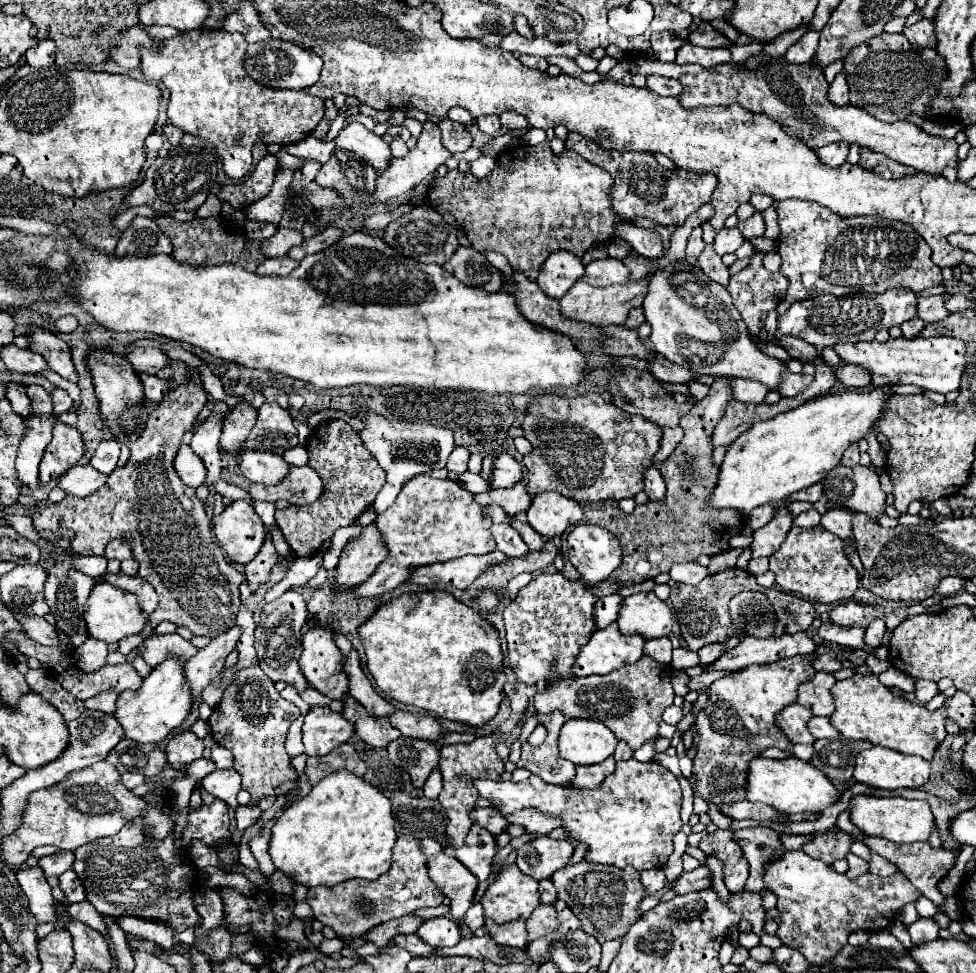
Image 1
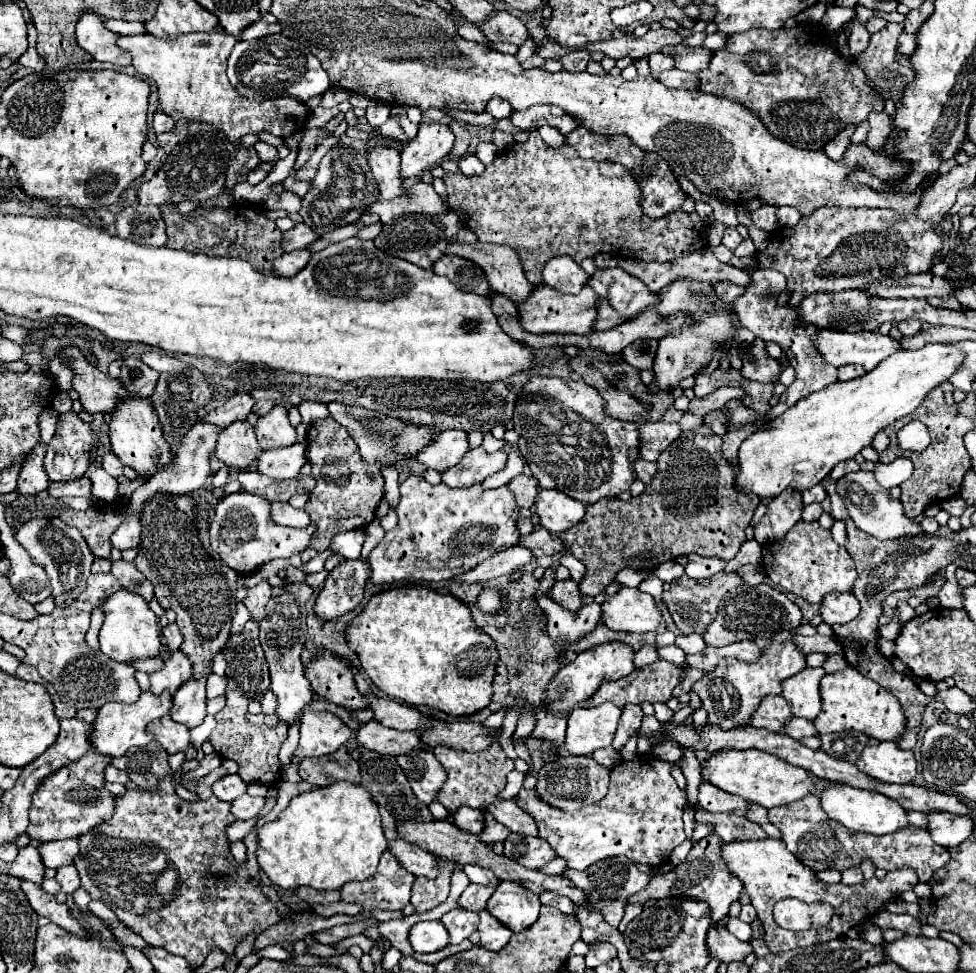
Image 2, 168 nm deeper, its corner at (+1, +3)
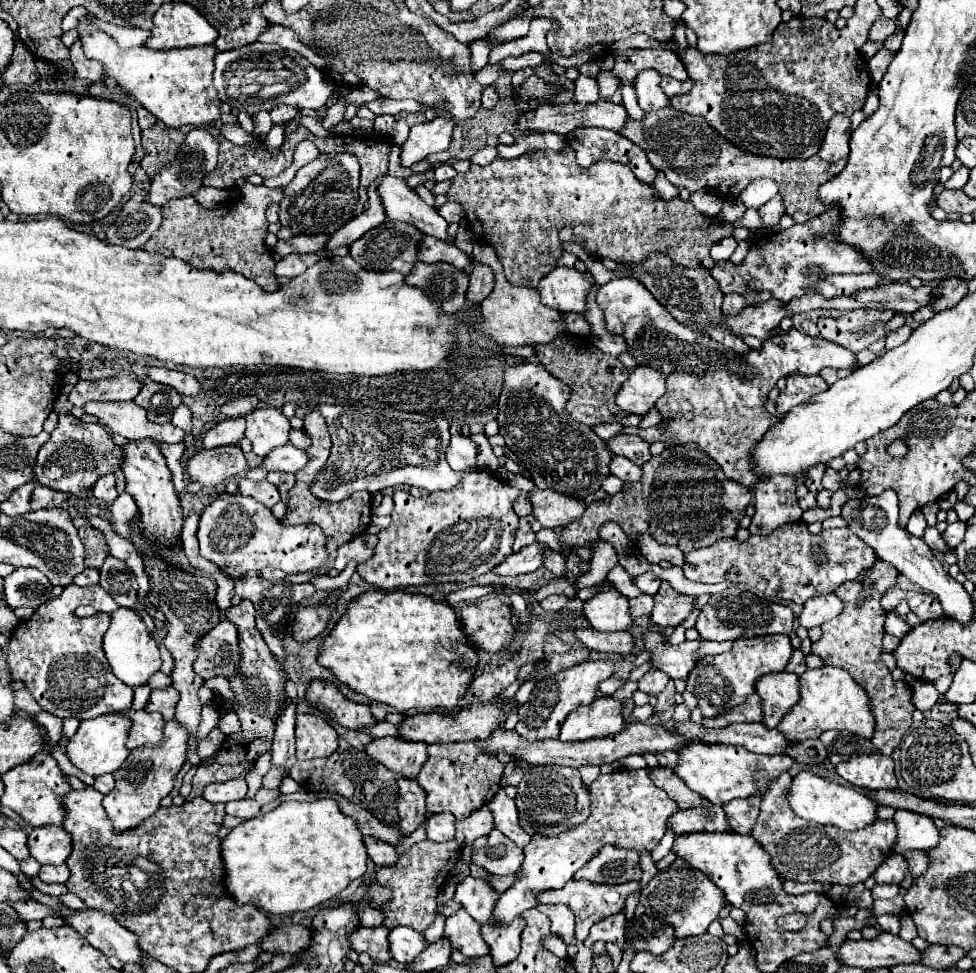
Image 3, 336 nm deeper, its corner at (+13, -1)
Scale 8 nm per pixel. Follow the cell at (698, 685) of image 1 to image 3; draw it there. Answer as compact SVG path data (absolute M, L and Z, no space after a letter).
M669 679L669 683L667 683L667 687L663 689L663 693L657 697L657 705L655 705L655 711L657 713L663 713L663 711L667 711L669 707L673 707L673 695L675 695L675 685L673 685L673 679Z

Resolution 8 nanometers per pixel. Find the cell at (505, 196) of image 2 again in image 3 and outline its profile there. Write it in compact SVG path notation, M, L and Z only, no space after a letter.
M565 147L561 151L551 151L551 149L539 149L539 151L533 151L533 153L527 153L527 155L521 155L521 157L515 157L515 159L501 159L497 157L493 163L485 165L485 167L479 167L479 165L471 165L471 169L467 173L459 173L453 181L451 181L451 187L449 191L445 193L447 201L459 201L463 205L463 211L465 211L465 219L471 227L471 233L481 241L481 243L487 243L495 249L501 265L503 265L503 271L505 271L505 277L507 281L511 281L513 285L525 285L525 287L537 287L539 279L545 277L551 267L557 265L557 259L563 255L563 241L559 239L559 231L563 227L571 227L573 229L573 235L575 237L581 237L581 247L587 255L591 257L607 257L607 259L613 259L615 263L629 263L629 265L639 265L643 261L649 259L651 253L663 253L667 255L671 261L675 261L677 265L683 265L683 267L699 267L701 261L709 255L709 249L723 237L731 235L731 227L723 221L717 221L717 219L711 219L711 217L705 217L701 213L695 211L693 203L691 201L681 201L679 197L673 199L673 201L663 201L655 189L651 189L649 185L641 183L633 171L627 167L627 165L621 165L621 163L611 163L611 161L599 161L599 163L593 163L589 169L583 169L577 165L575 161L575 151L571 147Z

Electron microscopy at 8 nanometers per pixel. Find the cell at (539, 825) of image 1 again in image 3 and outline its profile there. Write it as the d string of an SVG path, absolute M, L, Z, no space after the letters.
M503 789L497 791L497 795L493 797L493 801L487 805L489 811L493 813L495 819L495 829L499 829L501 833L505 833L515 845L525 847L527 841L531 839L529 833L525 833L519 825L519 813L515 807L515 801L507 797L507 793Z

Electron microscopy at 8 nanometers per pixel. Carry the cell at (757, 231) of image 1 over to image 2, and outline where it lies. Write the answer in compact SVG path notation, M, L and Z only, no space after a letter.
M763 203L757 211L751 213L753 221L759 229L763 231L775 231L779 227L779 219L777 219L777 207L775 205L767 205Z

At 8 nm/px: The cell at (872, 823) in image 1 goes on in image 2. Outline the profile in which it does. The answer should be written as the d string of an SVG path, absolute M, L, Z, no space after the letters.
M833 785L819 795L821 807L827 813L829 819L839 821L851 831L865 831L873 835L885 835L885 833L895 833L899 827L907 825L907 815L905 809L897 805L897 801L891 801L889 797L877 793L877 791L865 791L865 789L855 789L847 785Z

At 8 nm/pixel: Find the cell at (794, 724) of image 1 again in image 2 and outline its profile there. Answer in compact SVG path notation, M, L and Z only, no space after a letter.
M767 695L759 703L759 709L751 715L749 725L759 727L759 729L769 729L769 731L783 731L783 725L791 719L791 707L781 695Z

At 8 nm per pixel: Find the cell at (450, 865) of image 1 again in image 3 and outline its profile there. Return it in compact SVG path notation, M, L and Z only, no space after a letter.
M365 837L365 845L367 845L367 853L369 859L377 865L377 867L389 867L395 865L399 859L399 853L393 845L387 845L385 841L373 839L373 837Z

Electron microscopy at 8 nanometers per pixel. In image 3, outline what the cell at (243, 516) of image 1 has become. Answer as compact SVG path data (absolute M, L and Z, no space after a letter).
M239 493L215 499L203 509L197 539L201 555L219 565L231 579L239 579L249 571L261 571L265 567L275 567L285 573L311 571L321 567L327 559L325 537L317 525L283 525L265 505Z

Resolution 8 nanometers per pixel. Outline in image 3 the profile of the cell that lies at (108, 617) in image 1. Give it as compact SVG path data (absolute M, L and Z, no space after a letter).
M119 607L117 611L111 613L111 625L103 637L103 651L115 677L121 679L129 687L145 685L147 679L161 667L161 657L159 657L155 639L149 635L141 617L133 609L127 609L127 607Z

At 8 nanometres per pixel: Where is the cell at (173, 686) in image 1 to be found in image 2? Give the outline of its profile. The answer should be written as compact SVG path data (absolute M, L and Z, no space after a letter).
M151 691L141 693L139 701L131 703L131 705L127 705L127 703L105 703L97 711L97 717L93 721L93 729L91 729L91 737L89 737L93 751L99 755L107 755L107 757L123 757L131 747L147 745L151 741L151 735L147 733L147 723L167 715L171 705L173 705L173 699L169 693L161 693L157 697Z

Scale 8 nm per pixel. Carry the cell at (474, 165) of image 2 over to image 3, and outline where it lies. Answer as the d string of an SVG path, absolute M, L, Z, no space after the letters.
M441 163L435 167L435 181L445 181L445 179L453 179L457 175L457 171L453 169L451 163Z

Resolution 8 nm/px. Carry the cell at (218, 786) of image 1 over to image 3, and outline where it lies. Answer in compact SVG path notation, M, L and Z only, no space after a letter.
M243 777L229 779L223 783L211 783L205 787L203 797L211 803L227 803L227 801L237 801L243 799L247 793L247 783Z

